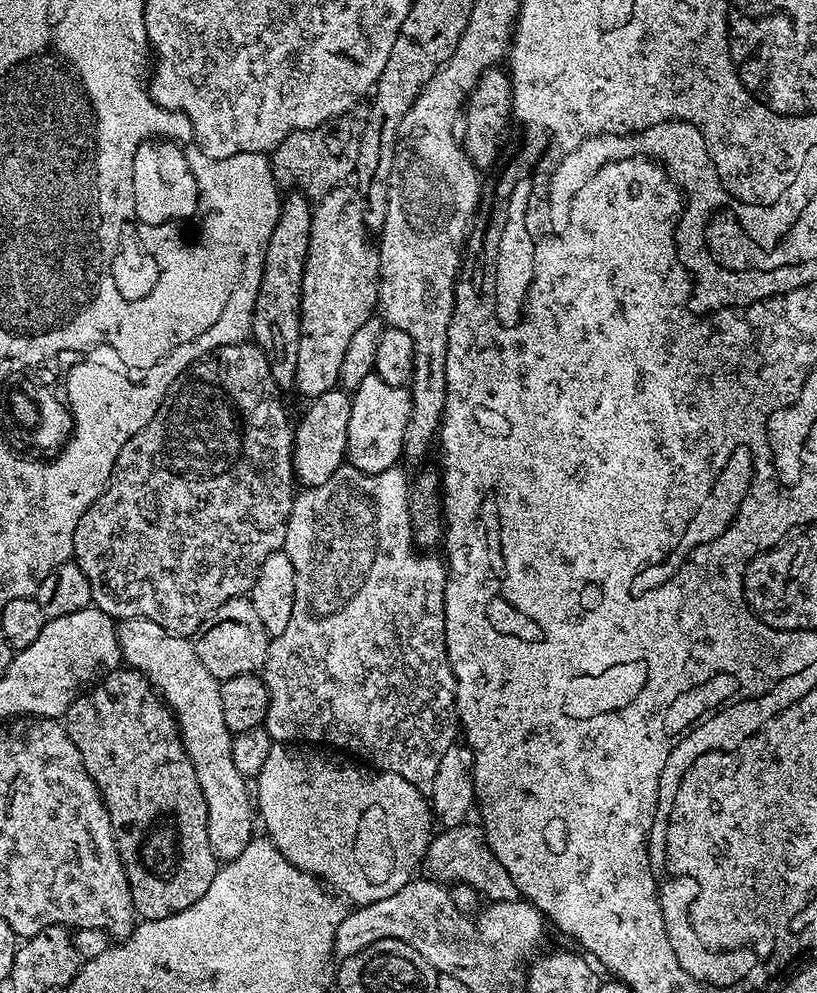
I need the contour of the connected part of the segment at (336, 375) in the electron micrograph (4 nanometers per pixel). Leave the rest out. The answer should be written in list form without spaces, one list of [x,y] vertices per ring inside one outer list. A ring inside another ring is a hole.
[[[347,187],[336,188],[326,194],[312,209],[312,225],[308,253],[305,254],[304,272],[300,282],[300,337],[296,355],[294,388],[307,398],[315,398],[333,391],[340,380],[344,359],[352,339],[360,332],[360,327],[368,320],[371,312],[377,311],[377,288],[380,285],[380,253],[377,245],[368,241],[369,229],[364,227],[364,219],[351,191]]]

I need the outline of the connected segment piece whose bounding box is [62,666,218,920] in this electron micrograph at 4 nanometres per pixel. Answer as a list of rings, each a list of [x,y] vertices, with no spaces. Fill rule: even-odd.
[[[127,666],[121,667],[119,670],[109,672],[105,677],[97,679],[91,687],[74,697],[64,712],[62,723],[70,742],[78,750],[86,774],[90,774],[90,778],[96,783],[96,789],[100,792],[100,797],[104,799],[104,809],[110,818],[112,836],[116,839],[116,849],[124,867],[124,874],[128,879],[132,909],[135,910],[137,917],[140,920],[170,918],[170,914],[178,914],[178,910],[186,910],[186,906],[194,906],[194,902],[198,902],[198,898],[202,898],[202,894],[206,894],[210,882],[214,882],[218,861],[210,850],[206,834],[206,804],[202,798],[192,763],[184,752],[184,745],[180,741],[180,730],[176,727],[175,717],[168,711],[156,689],[148,683],[141,672],[134,672]]]

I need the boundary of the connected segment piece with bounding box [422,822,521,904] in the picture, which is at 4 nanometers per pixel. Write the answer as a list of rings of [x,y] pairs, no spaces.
[[[456,822],[445,828],[448,828],[445,832],[437,831],[429,839],[428,849],[424,855],[422,868],[423,871],[428,871],[425,873],[431,879],[445,886],[465,884],[466,887],[481,892],[486,898],[485,901],[493,904],[521,899],[518,886],[514,886],[514,880],[510,878],[510,874],[506,874],[502,862],[494,858],[494,852],[490,850],[488,839],[484,837],[484,829],[479,823]]]

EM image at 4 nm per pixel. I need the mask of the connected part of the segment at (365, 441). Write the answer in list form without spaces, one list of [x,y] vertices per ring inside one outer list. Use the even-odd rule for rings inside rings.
[[[369,374],[360,380],[356,392],[351,393],[352,409],[350,418],[346,426],[345,446],[346,460],[351,467],[357,468],[359,472],[366,474],[378,474],[385,472],[387,468],[397,467],[398,460],[404,453],[404,434],[406,432],[406,422],[412,409],[412,398],[407,387],[395,388],[390,386],[380,376]]]

